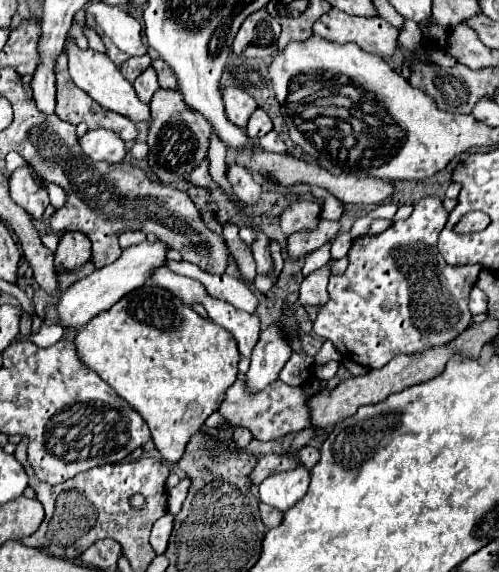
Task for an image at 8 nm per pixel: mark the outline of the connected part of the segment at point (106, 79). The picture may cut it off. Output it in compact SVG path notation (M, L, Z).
M65 38L65 54L69 58L69 74L73 78L73 82L85 90L93 100L97 100L103 108L119 112L123 116L133 118L133 122L149 122L149 104L143 104L135 90L133 84L127 82L121 72L117 70L117 66L103 54L103 52L95 52L93 48L85 48L81 50L79 46L73 46L73 38Z

